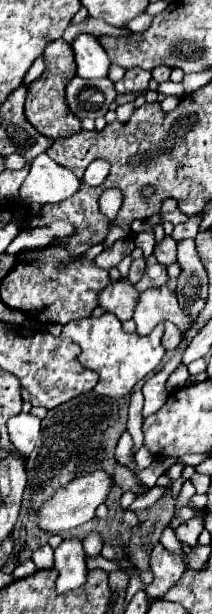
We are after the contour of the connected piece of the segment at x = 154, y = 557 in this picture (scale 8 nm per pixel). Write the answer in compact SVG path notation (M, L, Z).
M157 544L151 552L151 572L155 574L155 580L145 588L145 594L149 598L157 598L165 596L165 592L181 578L185 564L179 556L173 556L161 544Z

